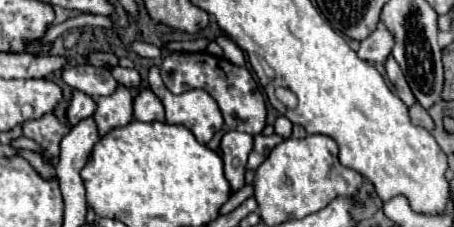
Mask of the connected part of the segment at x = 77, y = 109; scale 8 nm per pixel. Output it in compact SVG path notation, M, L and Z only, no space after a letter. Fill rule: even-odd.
M74 90L74 92L72 92L72 100L70 100L68 108L66 108L66 118L68 118L68 122L74 126L74 124L78 124L80 120L92 116L94 112L96 112L94 100L92 100L90 96L86 96L84 92L76 92L76 90Z

